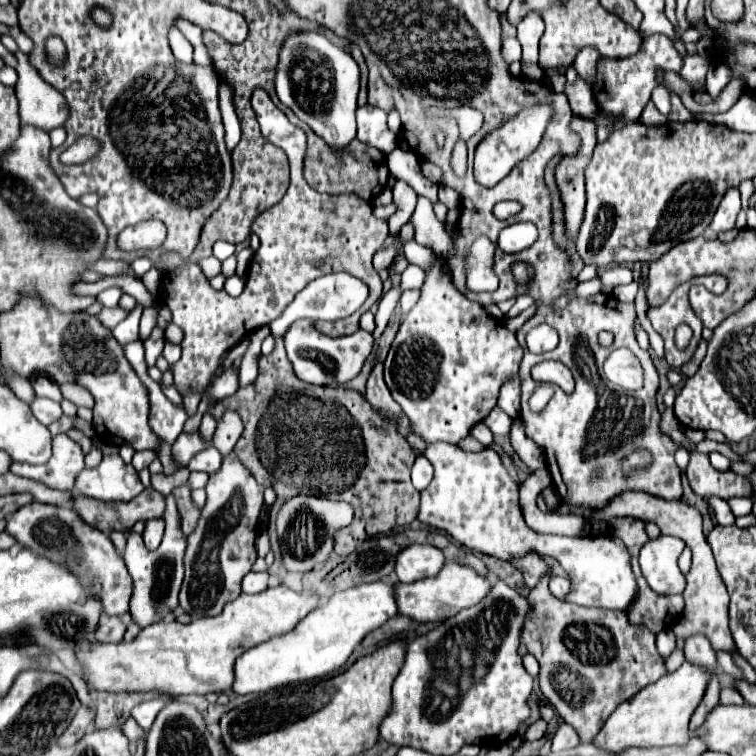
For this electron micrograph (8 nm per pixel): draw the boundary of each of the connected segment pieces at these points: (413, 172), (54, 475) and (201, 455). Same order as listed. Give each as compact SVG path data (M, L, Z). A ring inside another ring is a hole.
M403 148L393 150L393 154L387 154L387 166L391 174L395 174L399 180L405 180L417 194L429 198L433 204L437 202L439 186L421 174L419 158L413 152L405 152Z
M59 434L53 438L53 456L43 466L29 464L11 464L11 472L15 476L31 478L43 482L55 490L73 490L77 474L83 470L83 452L77 442L73 442L67 434Z
M209 446L209 450L205 448L205 450L197 452L197 456L191 458L191 462L187 464L187 468L189 470L203 470L203 472L213 474L213 472L219 470L221 462L223 462L223 456L219 454L219 450L213 448L213 446Z

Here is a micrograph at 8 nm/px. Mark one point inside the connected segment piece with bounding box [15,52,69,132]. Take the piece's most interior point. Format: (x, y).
(40, 105)

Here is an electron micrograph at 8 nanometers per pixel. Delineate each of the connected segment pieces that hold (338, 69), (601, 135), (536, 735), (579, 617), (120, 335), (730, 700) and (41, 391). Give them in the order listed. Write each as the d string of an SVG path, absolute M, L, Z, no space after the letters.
M291 34L281 50L275 78L277 96L299 120L307 122L313 132L333 150L345 150L357 134L355 112L359 92L359 68L349 52L333 46L323 34Z
M653 34L653 36L643 38L643 48L633 56L601 58L599 60L597 80L593 84L593 94L595 94L597 106L603 112L607 112L611 120L621 118L621 122L617 122L611 128L599 128L597 130L597 142L605 142L605 138L609 138L611 130L621 128L621 124L631 122L631 120L639 120L643 108L647 106L647 102L651 98L651 90L657 86L657 80L655 80L655 68L657 66L671 70L671 72L681 72L681 68L683 68L683 56L677 52L673 42L663 34Z
M537 720L537 722L533 722L533 724L529 724L527 726L527 730L525 730L525 740L539 740L539 738L543 738L545 736L545 730L547 730L547 724L543 722L543 720Z
M543 576L531 590L533 614L521 640L541 664L543 696L565 722L575 726L581 742L593 742L597 730L621 702L667 674L665 660L655 648L655 634L645 626L631 624L623 610L561 602L549 592L547 584L549 576Z
M131 314L129 318L125 318L121 322L121 326L113 328L113 336L121 344L129 344L129 342L139 340L139 314Z
M733 686L721 688L721 704L743 704L743 702L745 700L741 698L741 694Z
M37 376L37 378L33 380L33 388L35 388L37 396L45 396L45 398L51 398L51 400L55 400L55 402L61 402L61 400L63 400L59 386L57 386L53 380L45 378L45 376Z

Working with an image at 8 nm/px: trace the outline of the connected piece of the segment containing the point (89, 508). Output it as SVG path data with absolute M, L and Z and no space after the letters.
M145 488L131 502L97 502L93 498L75 496L73 508L85 522L97 526L103 532L125 532L139 520L163 518L165 512L165 496L153 488Z

